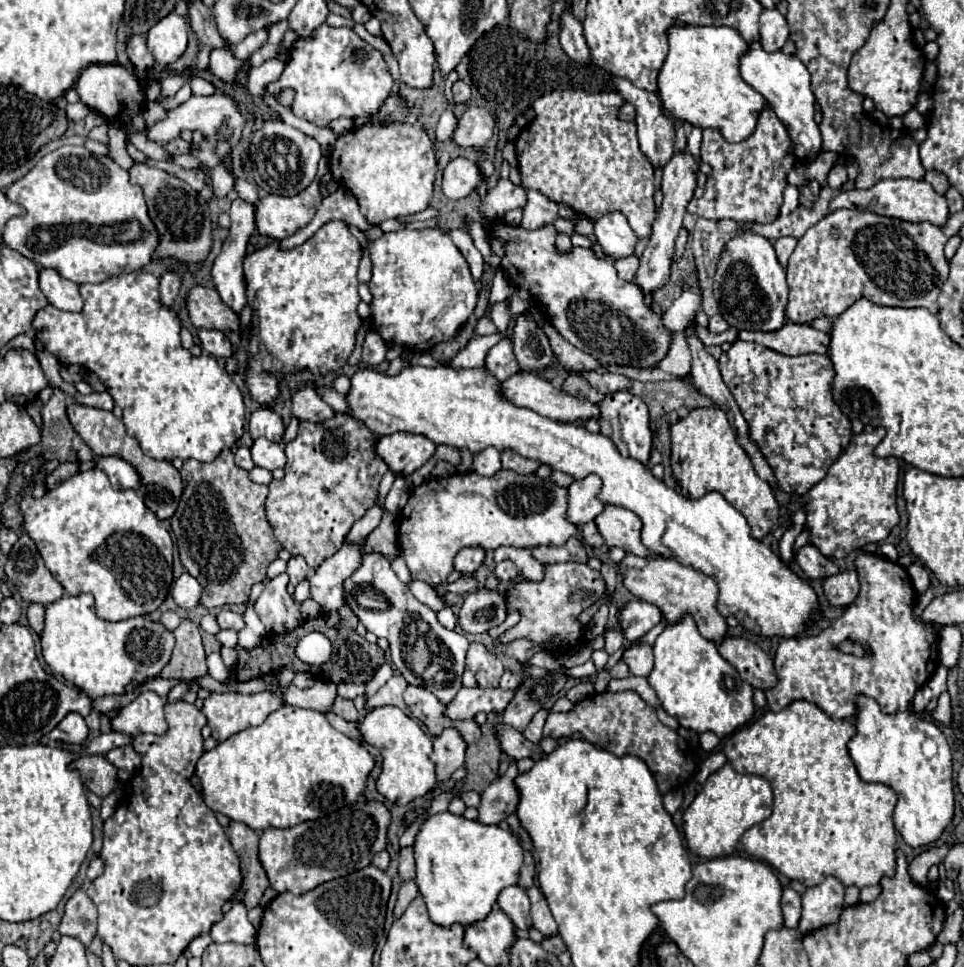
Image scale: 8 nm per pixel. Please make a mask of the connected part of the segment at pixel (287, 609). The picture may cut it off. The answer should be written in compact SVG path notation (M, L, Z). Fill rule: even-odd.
M286 572L270 580L262 596L254 604L254 612L260 616L268 632L280 634L286 630L294 630L304 622L300 608L294 604L294 600L286 592L286 586L288 586L286 582L288 582Z

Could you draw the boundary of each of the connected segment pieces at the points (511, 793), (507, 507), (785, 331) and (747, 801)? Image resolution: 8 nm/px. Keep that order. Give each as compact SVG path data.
M516 762L510 764L510 768L494 780L484 792L478 806L478 822L482 824L500 824L510 814L516 812L518 806L518 790L514 786L514 778L518 776Z
M500 470L486 478L476 472L454 474L442 480L428 480L414 488L408 504L400 512L398 544L400 556L404 558L412 580L422 580L430 586L446 582L454 570L454 556L466 546L482 546L484 550L496 550L498 546L562 546L570 536L576 534L576 526L566 520L566 488L552 484L548 478L538 480L534 474L522 476L510 470Z
M784 324L776 332L738 332L738 340L752 340L770 350L776 350L786 356L800 354L826 354L830 336L826 332L818 332L806 324Z
M726 762L720 770L708 776L702 792L694 798L694 802L684 812L684 838L690 852L702 858L722 858L730 856L742 834L766 820L772 812L772 788L766 778L740 774L730 762Z

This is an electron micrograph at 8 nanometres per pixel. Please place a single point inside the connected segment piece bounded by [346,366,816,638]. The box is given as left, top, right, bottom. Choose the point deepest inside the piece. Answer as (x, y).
(463, 408)

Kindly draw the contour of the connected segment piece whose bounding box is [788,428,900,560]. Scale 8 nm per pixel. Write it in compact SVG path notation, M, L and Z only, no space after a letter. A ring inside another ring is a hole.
M874 428L872 432L860 432L860 434L852 436L846 450L830 466L826 478L822 482L818 482L804 496L792 498L788 504L788 516L794 516L798 510L802 510L806 514L804 530L810 532L808 544L816 546L826 558L844 560L850 552L860 550L866 544L884 542L888 538L890 530L900 520L898 510L896 510L896 484L898 484L898 474L900 474L900 462L898 462L898 458L876 458L874 456L874 448L884 438L884 434L886 434L886 430Z

